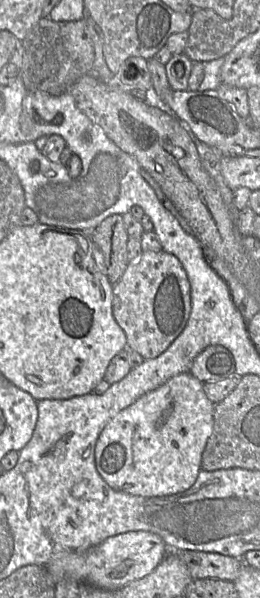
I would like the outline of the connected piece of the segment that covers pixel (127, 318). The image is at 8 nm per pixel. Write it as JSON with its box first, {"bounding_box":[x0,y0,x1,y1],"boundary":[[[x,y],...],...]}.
{"bounding_box":[112,250,191,359],"boundary":[[[163,250],[158,252],[154,251],[142,252],[141,256],[136,261],[133,261],[131,263],[129,262],[119,281],[113,285],[112,293],[113,293],[112,312],[115,321],[125,333],[126,350],[133,350],[140,354],[144,359],[153,359],[162,354],[183,331],[190,316],[191,312],[190,283],[186,271],[184,270],[181,262],[176,256],[167,253]]]}

